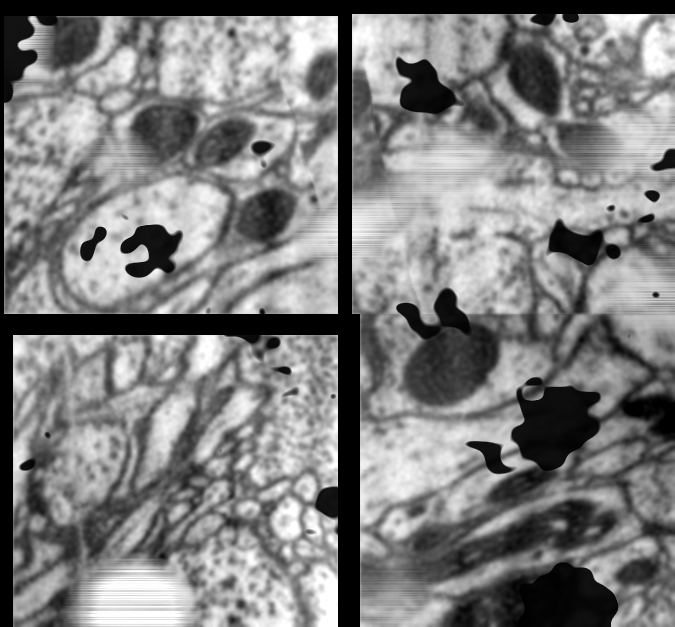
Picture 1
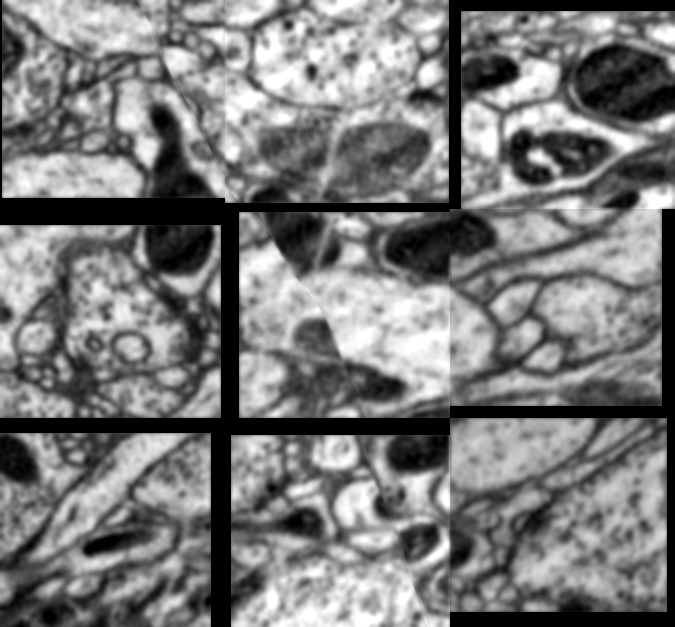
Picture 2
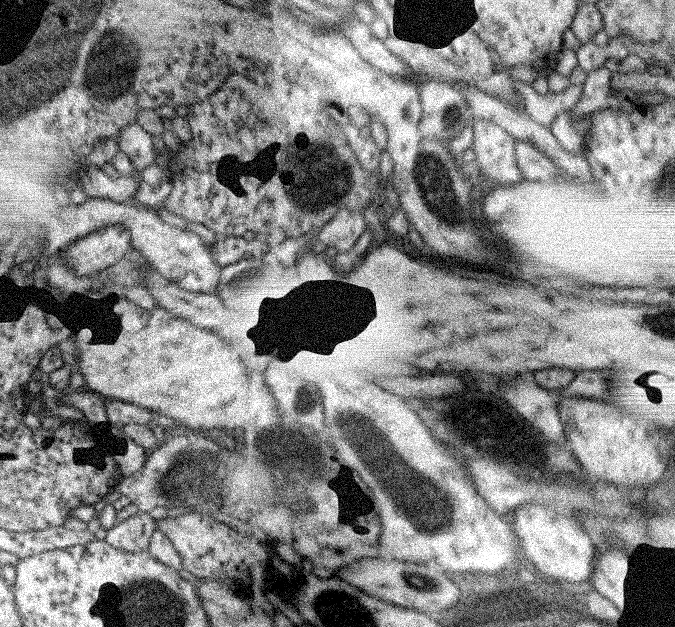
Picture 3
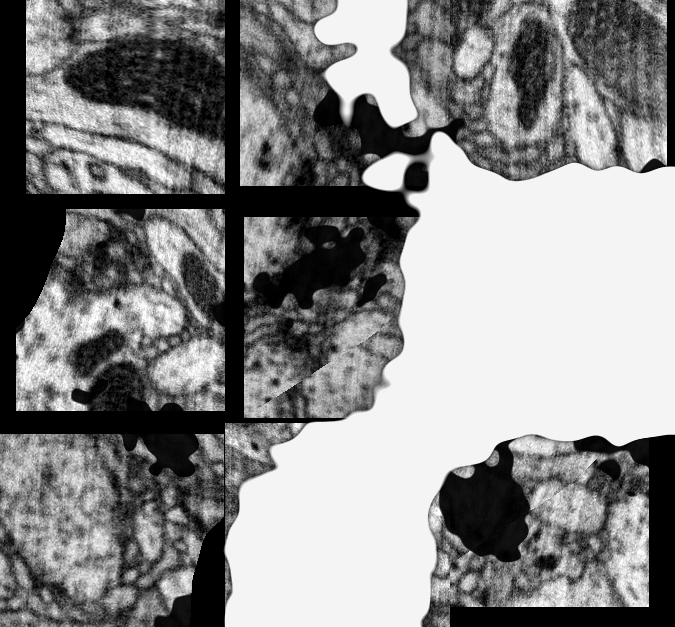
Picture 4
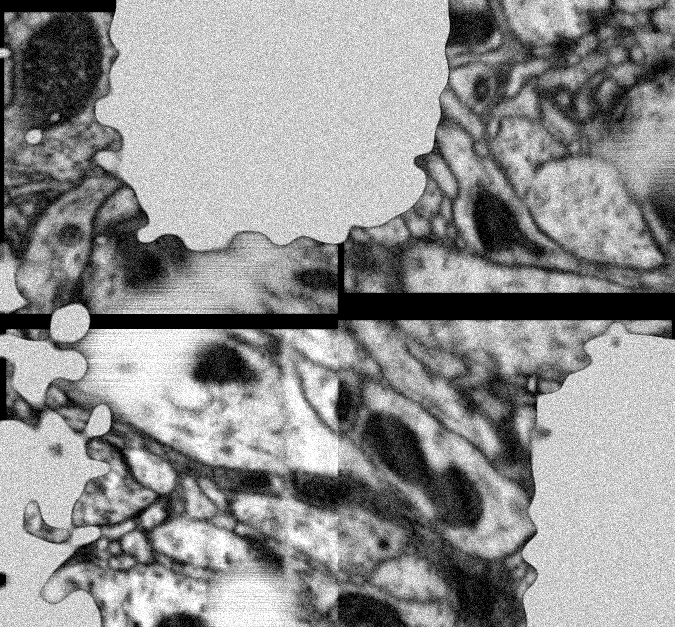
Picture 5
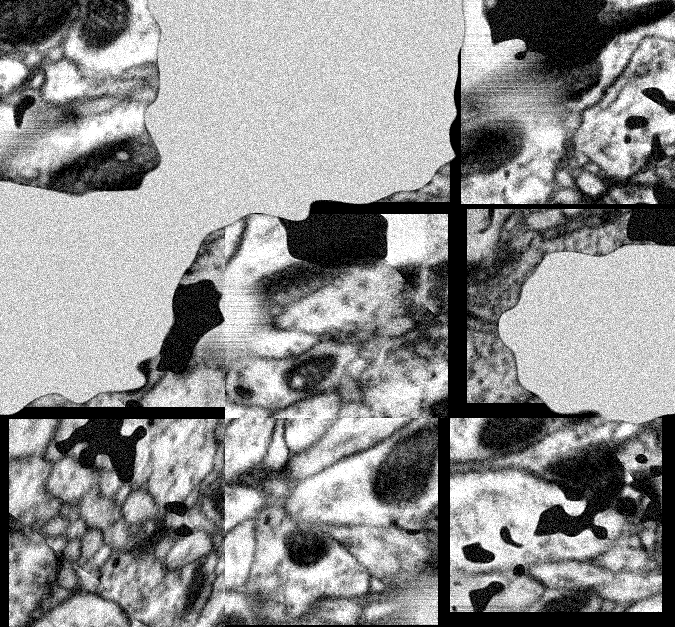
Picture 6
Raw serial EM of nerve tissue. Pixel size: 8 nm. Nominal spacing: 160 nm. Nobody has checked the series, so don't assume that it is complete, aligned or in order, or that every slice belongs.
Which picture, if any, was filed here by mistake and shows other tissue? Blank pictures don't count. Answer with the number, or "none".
4

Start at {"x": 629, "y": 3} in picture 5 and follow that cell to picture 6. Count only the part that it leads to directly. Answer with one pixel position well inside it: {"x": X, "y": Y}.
{"x": 69, "y": 483}

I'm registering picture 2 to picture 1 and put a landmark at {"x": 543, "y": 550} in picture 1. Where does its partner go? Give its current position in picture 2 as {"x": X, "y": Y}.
{"x": 577, "y": 131}

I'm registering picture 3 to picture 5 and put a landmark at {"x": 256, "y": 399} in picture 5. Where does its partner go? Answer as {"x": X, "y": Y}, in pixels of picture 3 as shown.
{"x": 225, "y": 367}

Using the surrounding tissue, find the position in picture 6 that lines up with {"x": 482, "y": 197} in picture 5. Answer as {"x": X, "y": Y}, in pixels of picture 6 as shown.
{"x": 651, "y": 446}

